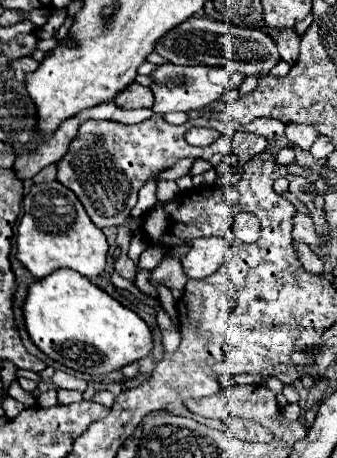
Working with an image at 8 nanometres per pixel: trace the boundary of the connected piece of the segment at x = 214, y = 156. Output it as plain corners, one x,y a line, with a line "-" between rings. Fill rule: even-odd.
155,114
153,118
133,126
107,120
87,120
79,126
69,152
59,160
57,180
61,180
77,194
95,226
119,226
129,218
129,212
137,202
137,192
151,174
171,168
177,160
187,156
197,156
217,166
225,156
231,154
231,136
231,124
207,118
195,118
181,126
167,124
161,114
-
191,126
215,128
221,136
207,148
195,148
189,146
183,138

